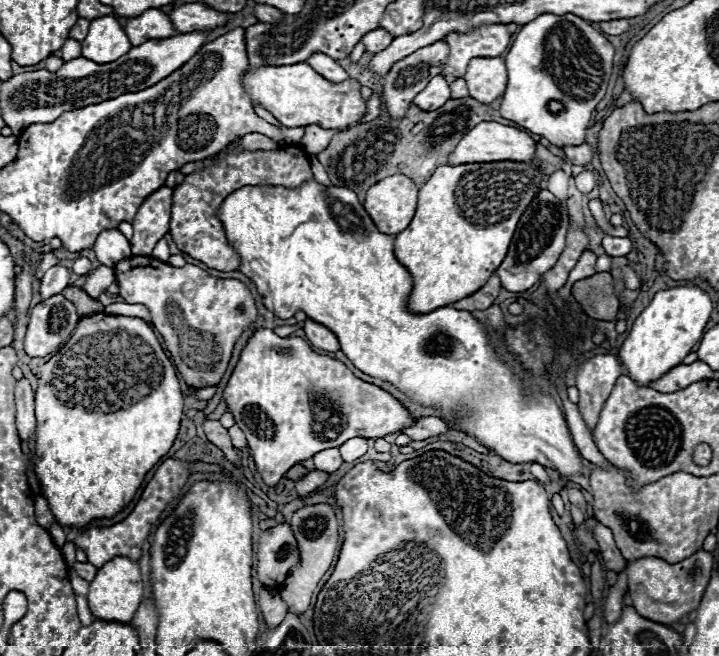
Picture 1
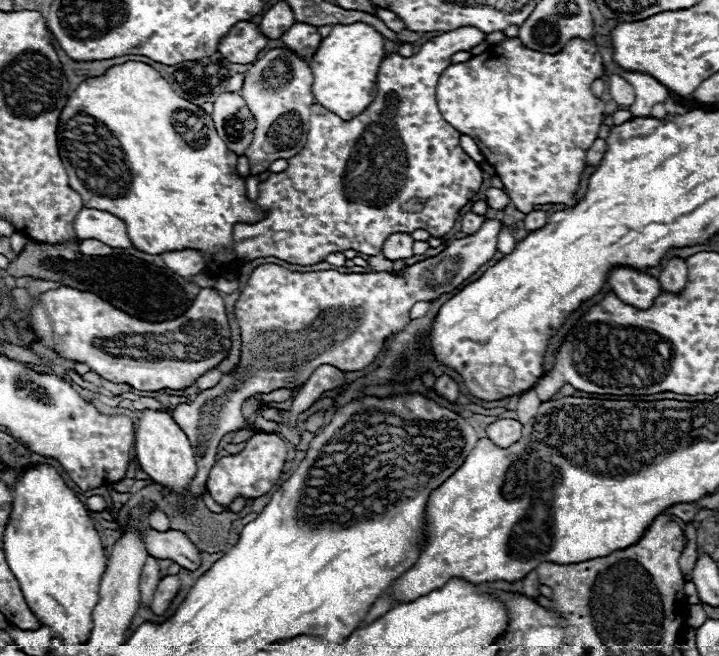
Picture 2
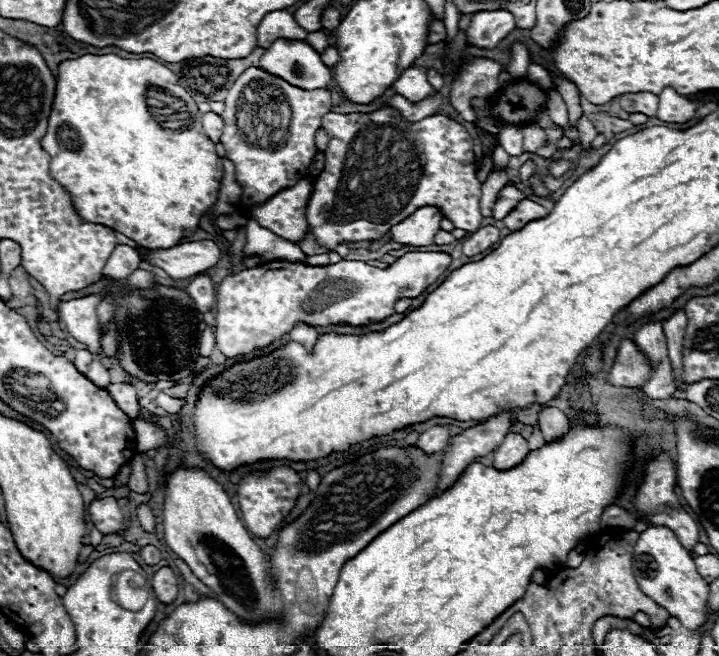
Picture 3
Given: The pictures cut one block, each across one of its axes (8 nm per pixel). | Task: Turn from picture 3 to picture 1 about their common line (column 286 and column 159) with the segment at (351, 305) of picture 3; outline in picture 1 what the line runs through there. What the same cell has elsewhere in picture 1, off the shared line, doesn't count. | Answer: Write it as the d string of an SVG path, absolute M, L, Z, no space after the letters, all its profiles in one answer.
M130 256L114 264L118 294L128 304L144 304L152 314L154 330L164 338L172 360L188 386L216 386L232 358L240 334L258 318L252 292L240 280L214 278L198 266L174 268L152 256Z

